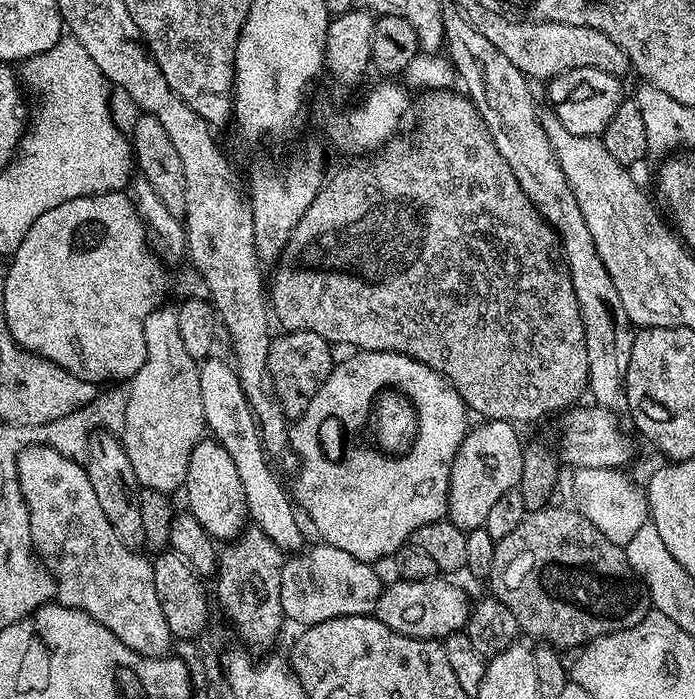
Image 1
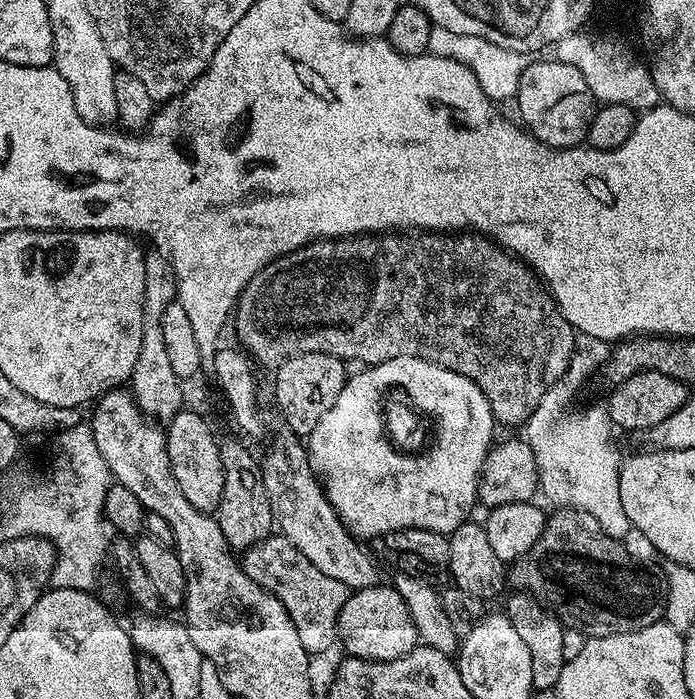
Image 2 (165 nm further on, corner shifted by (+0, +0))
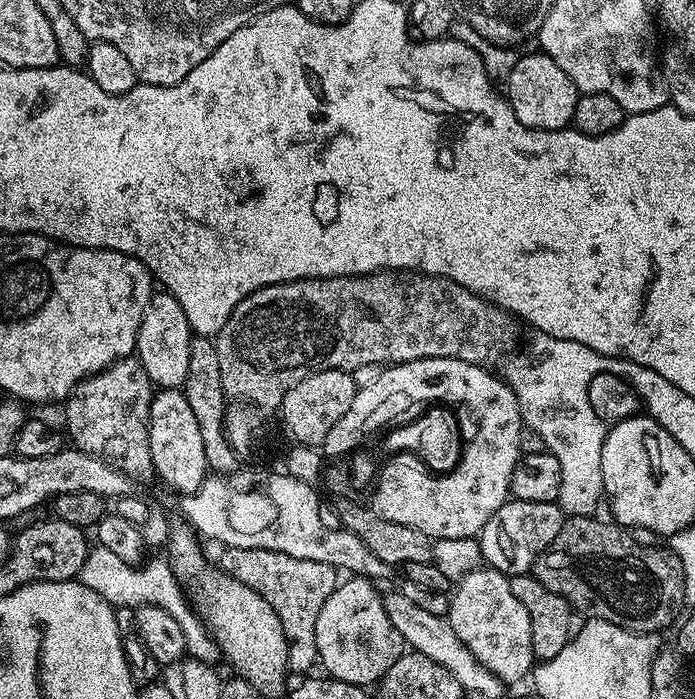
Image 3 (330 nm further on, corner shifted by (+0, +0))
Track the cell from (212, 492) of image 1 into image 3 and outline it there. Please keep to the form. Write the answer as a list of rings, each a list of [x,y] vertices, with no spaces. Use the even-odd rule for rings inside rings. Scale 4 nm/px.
[[[161,388],[152,397],[150,418],[150,452],[155,475],[160,475],[164,484],[169,484],[181,497],[194,494],[203,486],[210,475],[206,462],[206,449],[202,446],[202,434],[198,431],[198,421],[194,419],[194,410],[178,388]]]

